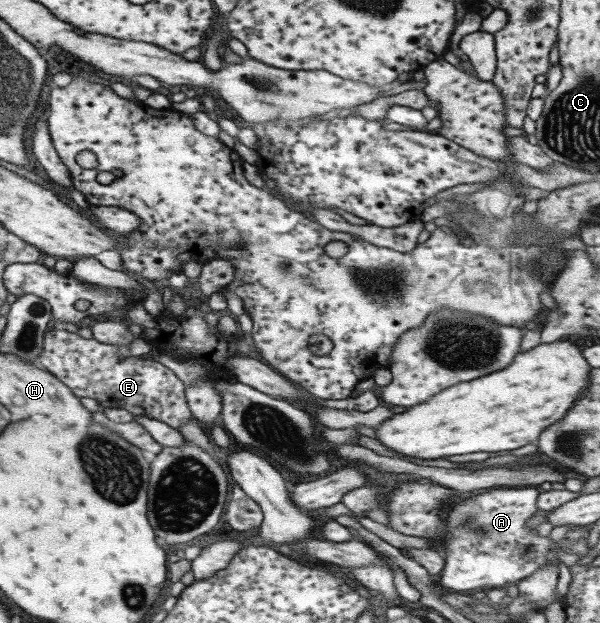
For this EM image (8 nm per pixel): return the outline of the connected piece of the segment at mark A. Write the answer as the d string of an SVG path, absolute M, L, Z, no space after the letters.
M498 486L452 502L446 510L447 532L443 538L446 558L440 574L441 588L462 594L507 588L547 566L549 536L538 537L535 529L526 528L528 519L539 510L536 504L539 493L538 487Z

